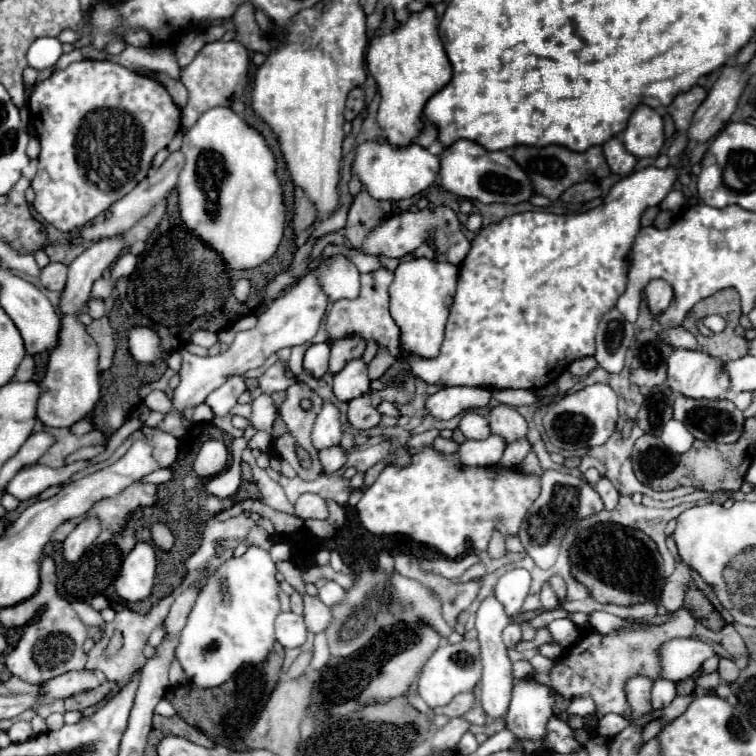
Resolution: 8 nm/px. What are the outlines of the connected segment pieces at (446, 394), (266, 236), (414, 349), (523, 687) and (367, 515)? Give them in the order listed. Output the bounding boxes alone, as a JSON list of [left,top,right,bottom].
[[425,386,491,420],[175,108,285,270],[389,258,459,358],[505,678,555,740],[357,448,541,558]]

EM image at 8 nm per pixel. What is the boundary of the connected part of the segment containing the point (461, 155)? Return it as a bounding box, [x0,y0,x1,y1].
[441,140,535,204]

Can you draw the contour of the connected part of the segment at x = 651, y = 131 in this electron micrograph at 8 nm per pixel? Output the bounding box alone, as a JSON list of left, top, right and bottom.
[623,104,665,158]

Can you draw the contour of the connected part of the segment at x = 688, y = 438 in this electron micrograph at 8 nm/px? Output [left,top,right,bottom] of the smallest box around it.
[661,418,695,454]

